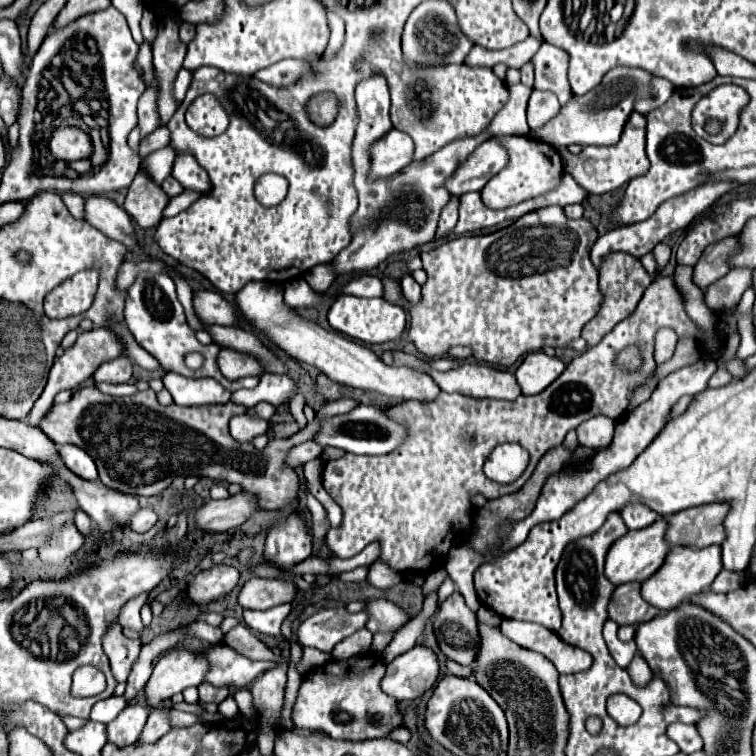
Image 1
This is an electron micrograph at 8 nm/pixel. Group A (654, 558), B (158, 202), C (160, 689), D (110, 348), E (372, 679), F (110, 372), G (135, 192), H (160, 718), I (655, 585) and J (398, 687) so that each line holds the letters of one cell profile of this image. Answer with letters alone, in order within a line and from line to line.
A
B G
C
D
E
F
H
I
J

